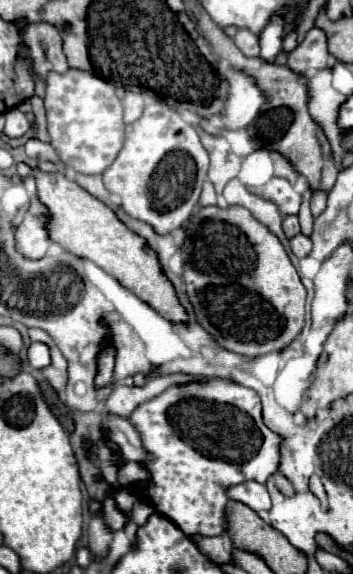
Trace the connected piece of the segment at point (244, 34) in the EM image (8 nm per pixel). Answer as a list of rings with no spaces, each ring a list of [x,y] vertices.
[[[238,28],[234,40],[236,40],[236,46],[238,46],[246,56],[260,56],[258,36],[256,36],[254,32],[250,32],[248,28]]]

